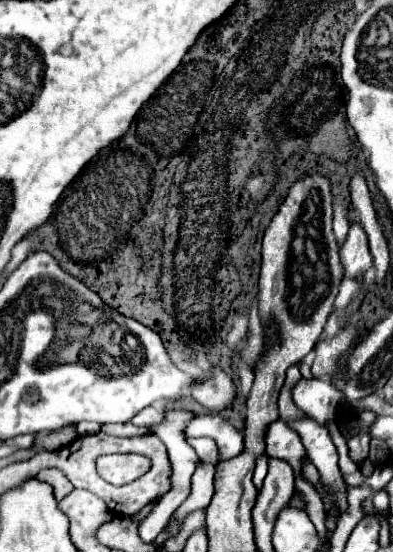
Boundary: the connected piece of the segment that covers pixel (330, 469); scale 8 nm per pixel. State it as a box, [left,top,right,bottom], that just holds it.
[288,418,346,510]

